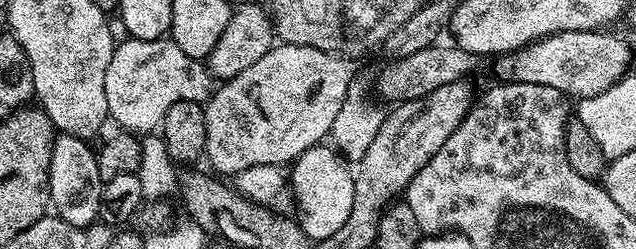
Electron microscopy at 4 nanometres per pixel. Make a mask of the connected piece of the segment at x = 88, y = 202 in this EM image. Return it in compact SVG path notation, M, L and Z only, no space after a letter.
M57 133L52 139L48 169L48 197L55 213L68 224L89 226L100 217L100 197L105 181L98 172L97 151L85 139Z

